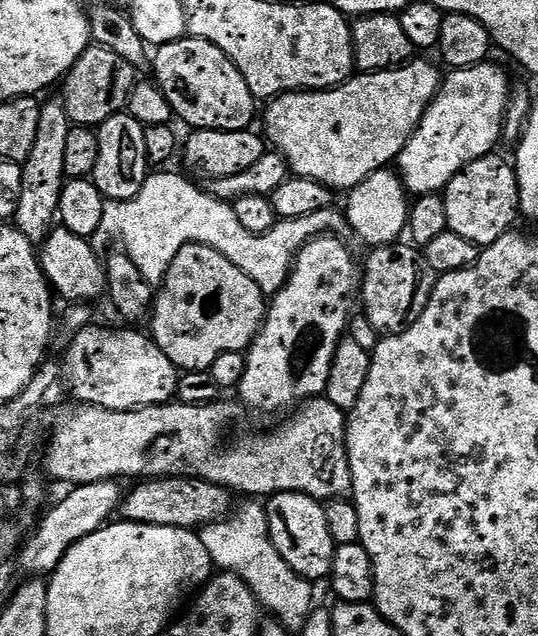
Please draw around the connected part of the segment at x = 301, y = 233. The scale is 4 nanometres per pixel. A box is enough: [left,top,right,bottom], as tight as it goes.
[96,170,354,298]

